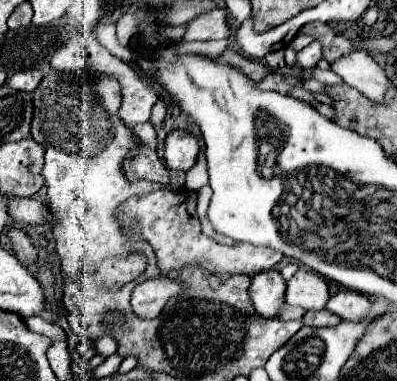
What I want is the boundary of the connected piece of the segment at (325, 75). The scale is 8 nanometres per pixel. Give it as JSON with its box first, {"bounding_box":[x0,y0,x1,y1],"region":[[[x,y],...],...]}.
{"bounding_box":[312,68,342,86],"region":[[[316,68],[316,70],[312,72],[312,76],[314,76],[316,80],[320,80],[322,84],[326,84],[326,86],[342,84],[342,80],[338,78],[338,74],[334,74],[334,72],[330,72],[330,70],[320,70],[320,68]]]}

